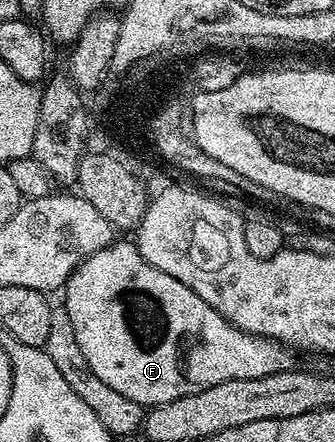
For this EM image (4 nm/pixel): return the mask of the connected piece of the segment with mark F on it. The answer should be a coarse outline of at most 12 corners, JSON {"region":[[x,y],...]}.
{"region":[[131,241],[68,277],[94,376],[145,408],[297,365]]}

